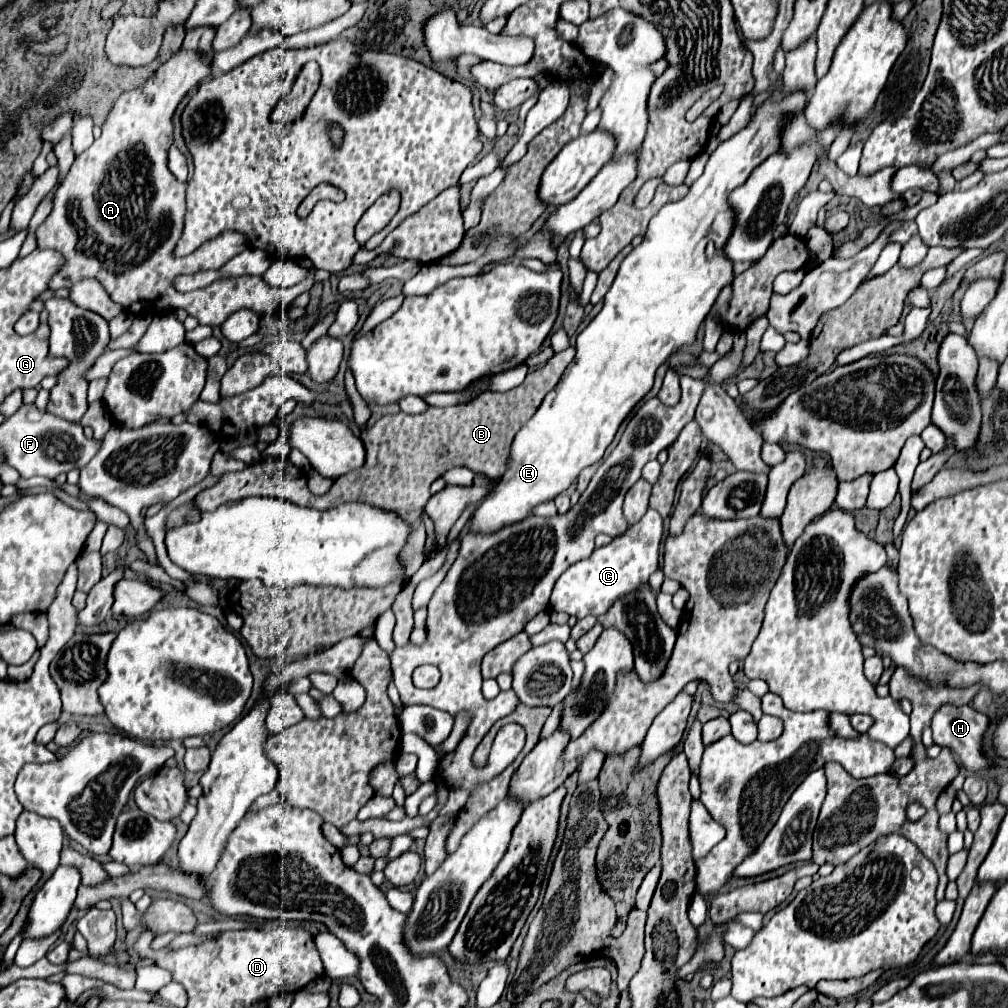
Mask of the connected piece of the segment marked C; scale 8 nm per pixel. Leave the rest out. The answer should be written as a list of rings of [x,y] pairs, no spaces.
[[[648,510],[640,522],[632,524],[622,536],[614,538],[608,546],[602,546],[602,548],[596,548],[588,558],[572,564],[556,582],[554,586],[554,592],[552,592],[552,598],[550,598],[550,608],[552,610],[562,610],[562,612],[568,612],[570,616],[576,616],[576,618],[586,618],[588,614],[592,616],[602,616],[610,606],[612,602],[616,602],[620,596],[626,596],[630,594],[632,590],[638,590],[640,586],[648,584],[648,578],[658,570],[660,562],[660,540],[662,540],[662,518],[660,514],[656,514],[656,510]]]

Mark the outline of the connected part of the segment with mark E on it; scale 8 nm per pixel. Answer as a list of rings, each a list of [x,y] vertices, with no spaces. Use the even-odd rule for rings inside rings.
[[[788,94],[782,104],[764,102],[758,106],[744,130],[716,146],[716,150],[710,154],[704,174],[690,186],[690,192],[678,202],[664,204],[650,220],[642,242],[622,260],[618,276],[604,296],[602,310],[576,338],[574,360],[564,370],[556,388],[546,394],[536,414],[516,434],[506,472],[500,480],[496,480],[486,498],[472,512],[470,532],[494,534],[504,526],[518,524],[520,520],[532,516],[532,510],[538,504],[550,502],[560,492],[570,488],[584,468],[602,460],[624,418],[650,392],[656,368],[668,360],[672,350],[676,352],[694,344],[700,324],[716,302],[720,288],[732,282],[732,264],[720,252],[712,260],[708,260],[704,254],[708,240],[714,240],[718,248],[722,248],[728,240],[732,230],[732,208],[728,206],[728,194],[738,188],[770,154],[780,150],[780,126],[784,124],[780,118],[784,118],[784,112],[792,114],[802,110],[806,100],[808,98],[802,94]]]

